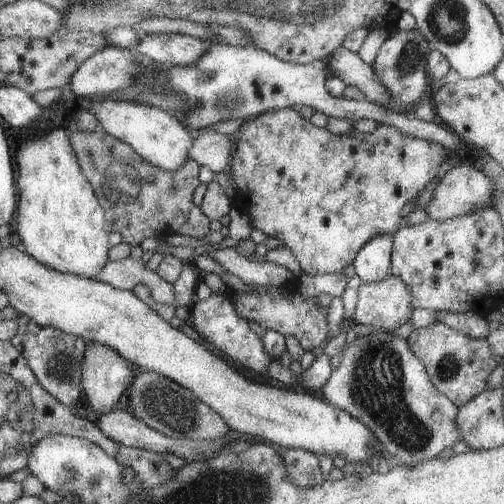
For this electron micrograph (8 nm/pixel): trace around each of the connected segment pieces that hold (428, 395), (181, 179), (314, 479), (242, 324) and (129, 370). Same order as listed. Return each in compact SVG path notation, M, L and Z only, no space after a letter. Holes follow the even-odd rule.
M372 329L367 336L357 336L348 344L341 352L339 367L331 372L319 395L367 425L380 442L382 453L394 464L414 466L422 460L438 457L441 450L463 439L457 424L457 406L433 384L428 369L413 352L409 341L386 330Z
M102 128L87 133L77 132L70 140L90 184L97 190L98 198L106 209L106 232L118 232L126 244L131 247L140 245L151 235L169 236L182 234L192 238L204 238L210 232L211 220L202 212L201 206L192 202L192 192L200 184L198 170L200 166L189 159L180 170L172 172L150 164L125 141L118 140ZM134 176L142 178L138 196L134 198ZM182 214L188 214L182 222Z
M287 449L284 456L290 480L294 484L301 485L302 488L312 488L324 482L317 454L302 449Z
M212 294L206 300L194 300L192 303L192 326L198 334L214 347L224 352L242 366L249 368L256 374L264 374L268 370L268 364L272 362L270 354L264 350L263 338L248 325L248 320L236 309L236 306L228 299L226 294Z
M87 342L84 362L82 362L82 390L83 401L96 413L109 413L119 400L126 396L134 379L137 378L137 369L130 360L126 360L116 349L98 342Z

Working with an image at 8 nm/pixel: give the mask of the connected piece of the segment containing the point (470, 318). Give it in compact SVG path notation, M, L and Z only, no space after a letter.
M435 312L436 320L454 328L456 332L462 332L470 338L484 340L491 333L489 328L490 316L479 315L478 313L454 313L454 312Z

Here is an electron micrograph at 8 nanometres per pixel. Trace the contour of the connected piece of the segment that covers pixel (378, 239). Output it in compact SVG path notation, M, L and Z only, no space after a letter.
M393 235L374 236L358 251L353 260L355 274L363 282L378 282L391 274L391 254L393 251Z

